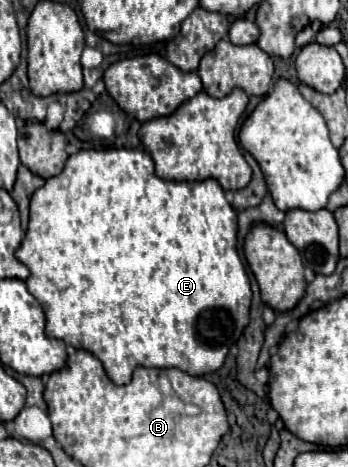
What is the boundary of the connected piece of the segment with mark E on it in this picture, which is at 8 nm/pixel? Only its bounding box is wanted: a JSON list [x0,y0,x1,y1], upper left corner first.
[16,149,250,385]

